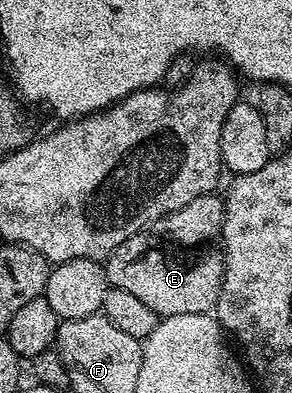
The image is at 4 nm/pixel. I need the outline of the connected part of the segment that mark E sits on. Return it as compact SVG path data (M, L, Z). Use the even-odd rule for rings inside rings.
M210 192L199 196L191 200L191 204L172 210L162 218L156 218L144 230L123 240L123 244L119 244L119 248L115 248L115 252L111 252L103 262L108 285L131 292L143 300L147 308L167 318L180 314L209 314L217 305L221 282L225 278L224 257L215 249L217 227L220 227L224 217L225 203L215 195L216 193Z

